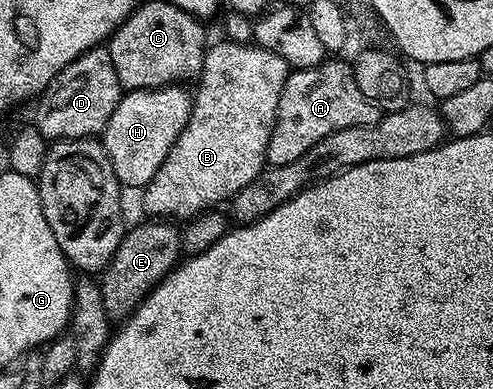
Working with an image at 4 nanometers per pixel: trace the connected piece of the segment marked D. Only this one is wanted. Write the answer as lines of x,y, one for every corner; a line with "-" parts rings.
110,48
90,49
76,61
69,63
69,67
61,70
55,80
43,90
37,101
39,110
35,113
34,128
39,129
41,135
51,143
78,137
95,137
102,134
124,92

